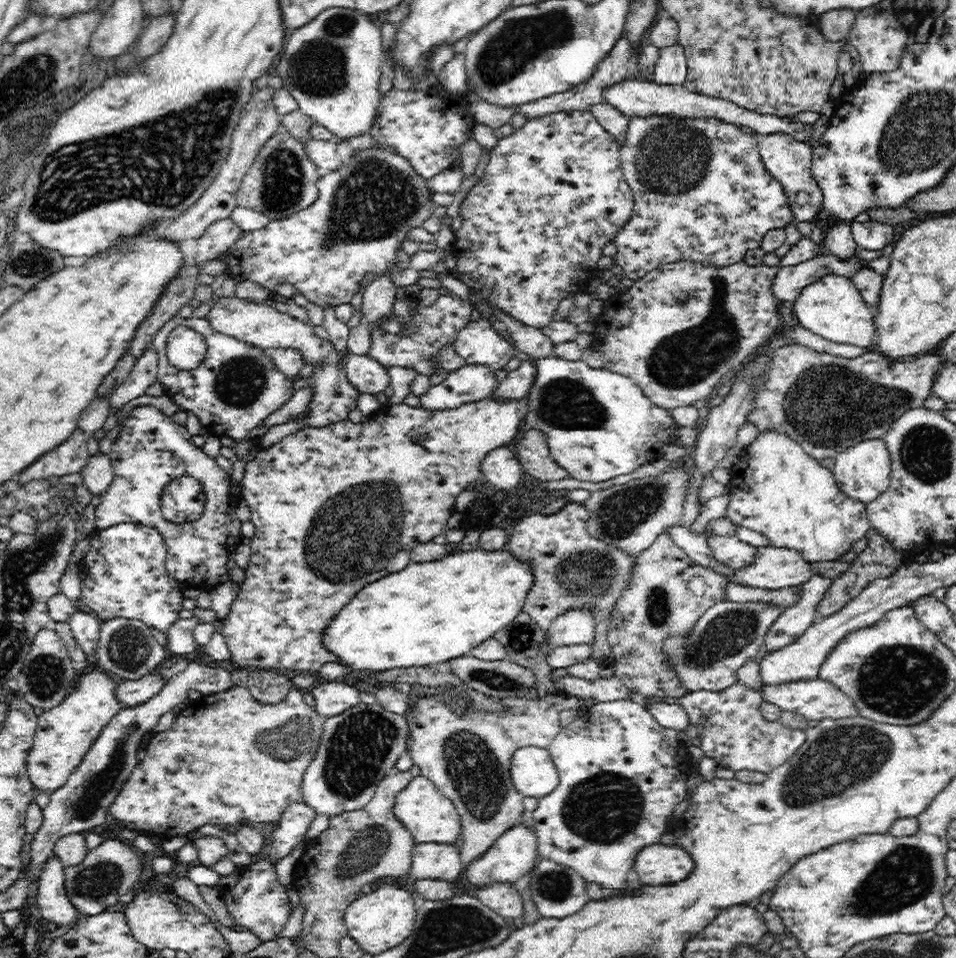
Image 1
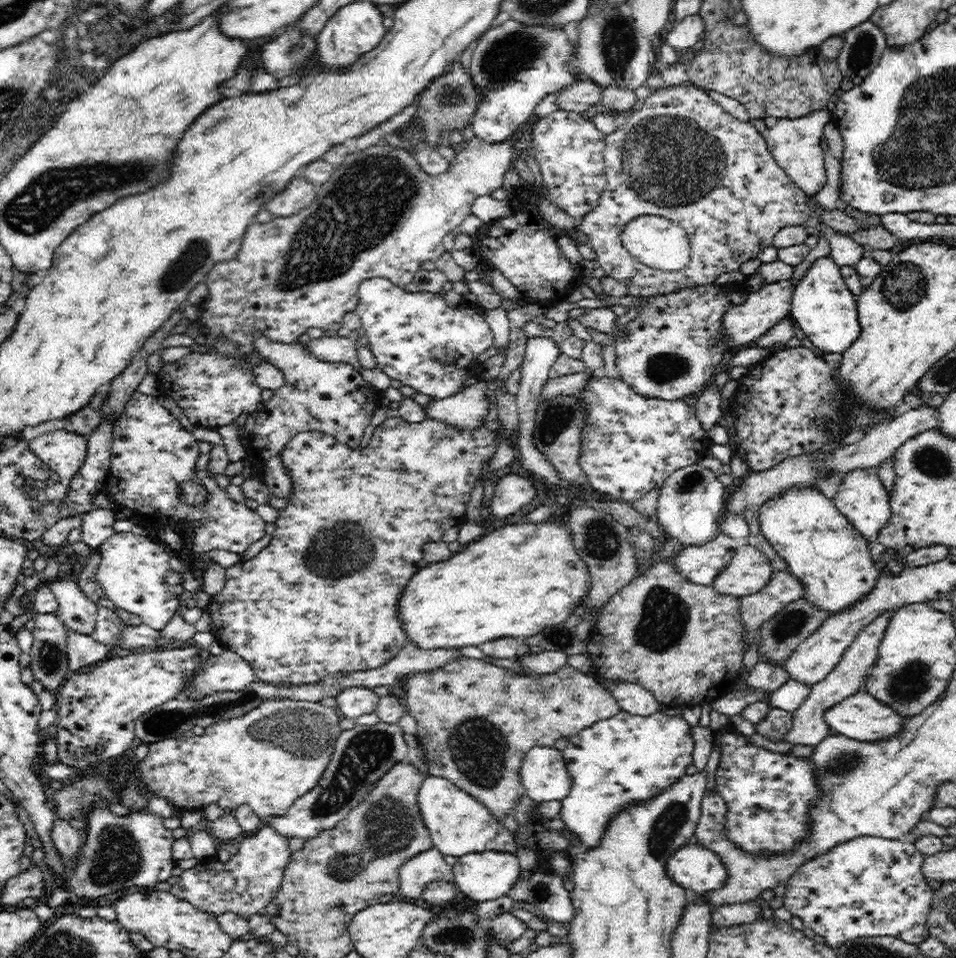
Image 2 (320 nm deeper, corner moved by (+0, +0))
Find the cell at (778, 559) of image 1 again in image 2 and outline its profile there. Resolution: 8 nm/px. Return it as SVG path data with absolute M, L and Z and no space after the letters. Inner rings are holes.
M743 545L736 549L731 562L713 584L724 596L748 596L764 588L774 572L764 553L751 545Z

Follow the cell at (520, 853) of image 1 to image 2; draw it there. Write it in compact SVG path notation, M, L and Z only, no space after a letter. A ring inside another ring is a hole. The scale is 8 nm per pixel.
M485 849L484 852L465 854L459 856L453 865L454 885L477 903L506 896L517 883L519 874L520 863L516 853L504 849Z

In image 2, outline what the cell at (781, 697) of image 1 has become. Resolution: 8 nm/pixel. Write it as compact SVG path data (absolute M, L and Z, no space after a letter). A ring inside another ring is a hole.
M861 690L839 701L823 714L825 723L831 730L842 736L851 737L854 740L877 740L889 737L904 726L908 718L902 719L892 708L885 707L880 700L873 698L868 692Z

